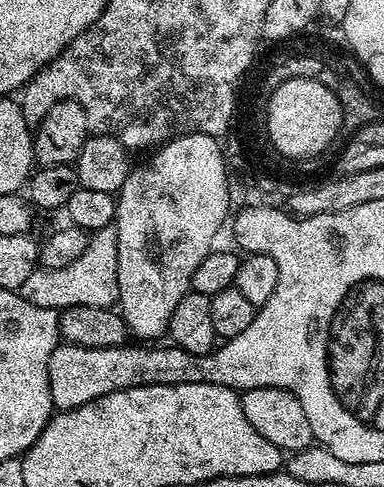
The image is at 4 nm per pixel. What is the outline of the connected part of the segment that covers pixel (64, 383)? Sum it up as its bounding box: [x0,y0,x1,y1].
[48,342,198,411]

